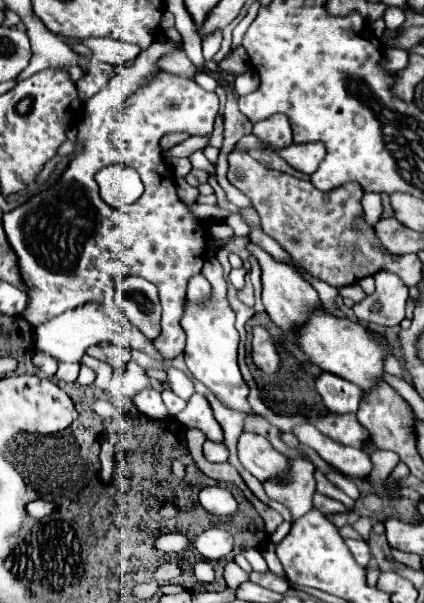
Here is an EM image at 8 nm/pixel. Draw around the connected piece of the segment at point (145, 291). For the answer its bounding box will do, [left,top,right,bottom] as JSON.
[116,276,160,338]

